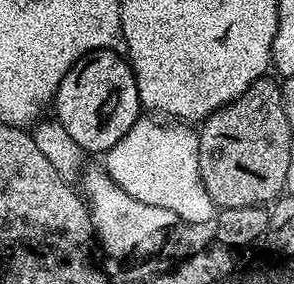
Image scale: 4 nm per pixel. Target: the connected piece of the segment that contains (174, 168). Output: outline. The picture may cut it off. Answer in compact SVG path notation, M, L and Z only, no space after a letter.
M142 116L126 135L104 155L107 174L136 200L170 209L186 224L213 223L216 207L200 178L198 134L186 124L161 126L153 117Z

